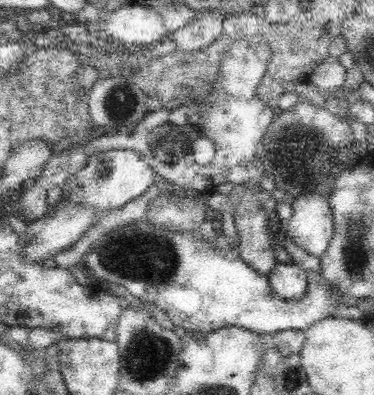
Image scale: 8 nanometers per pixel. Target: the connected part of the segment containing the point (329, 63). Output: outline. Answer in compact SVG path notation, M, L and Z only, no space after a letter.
M329 56L311 72L308 82L318 88L318 92L321 94L320 100L324 101L327 98L333 98L333 93L338 88L347 86L345 79L346 69L342 67L338 58Z

